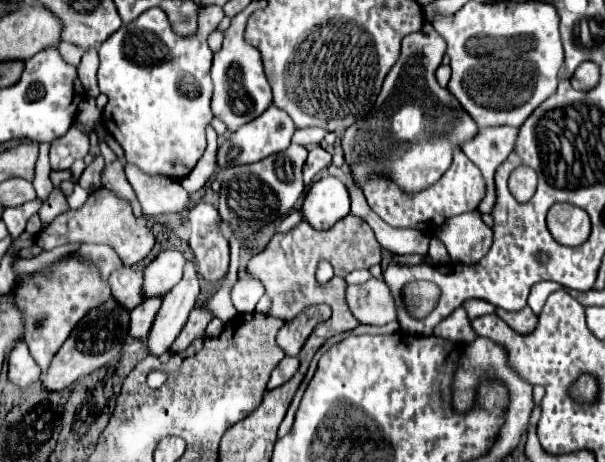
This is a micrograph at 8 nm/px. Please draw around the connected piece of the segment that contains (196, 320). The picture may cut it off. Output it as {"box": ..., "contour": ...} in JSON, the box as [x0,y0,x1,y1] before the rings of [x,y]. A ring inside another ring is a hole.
{"box":[172,305,214,351],"contour":[[[206,305],[202,307],[194,307],[190,311],[190,319],[188,323],[184,325],[182,333],[176,337],[176,341],[172,343],[172,351],[184,351],[196,337],[202,337],[206,333],[206,325],[210,323],[214,315],[208,311]]]}

